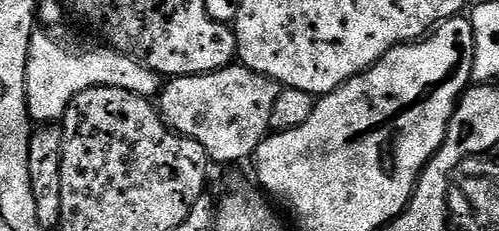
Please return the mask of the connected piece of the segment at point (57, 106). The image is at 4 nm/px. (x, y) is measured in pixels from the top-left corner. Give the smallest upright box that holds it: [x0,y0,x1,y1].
[27,31,162,121]

